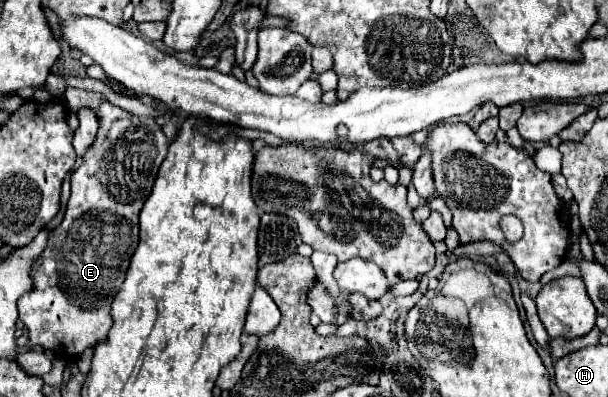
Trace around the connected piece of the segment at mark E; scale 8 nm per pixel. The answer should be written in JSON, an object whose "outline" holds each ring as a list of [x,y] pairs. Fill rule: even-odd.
{"outline":[[[104,101],[96,117],[100,121],[96,141],[90,145],[88,153],[82,157],[82,167],[72,173],[72,193],[66,205],[62,223],[50,233],[48,247],[40,255],[36,267],[32,269],[32,291],[24,293],[18,301],[18,313],[24,325],[30,329],[30,343],[42,345],[44,349],[58,349],[68,357],[80,355],[84,349],[94,347],[98,341],[106,339],[106,333],[112,325],[110,305],[114,293],[124,281],[124,273],[130,265],[130,257],[138,247],[138,213],[152,191],[154,179],[162,161],[166,159],[168,141],[160,129],[160,135],[124,135],[112,131],[130,129],[132,119],[126,121],[126,111]],[[102,217],[122,217],[124,221],[98,221]]]}

